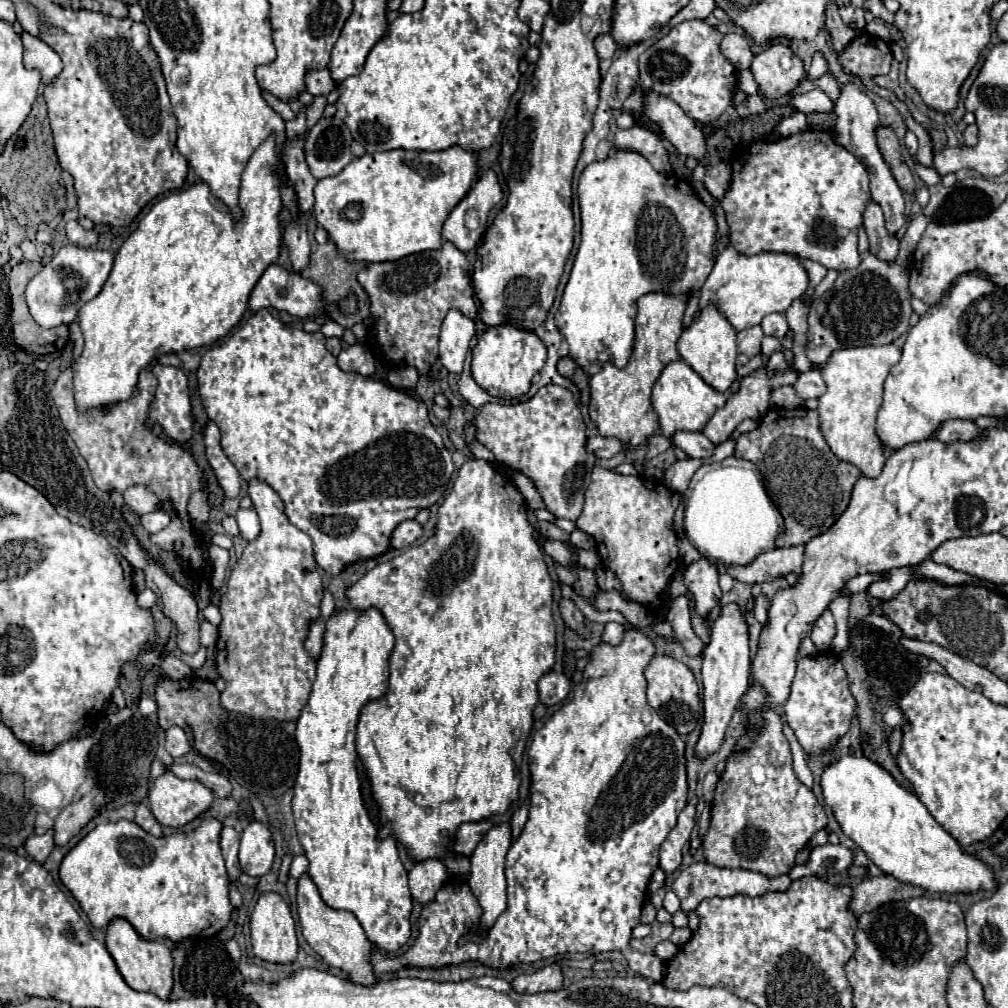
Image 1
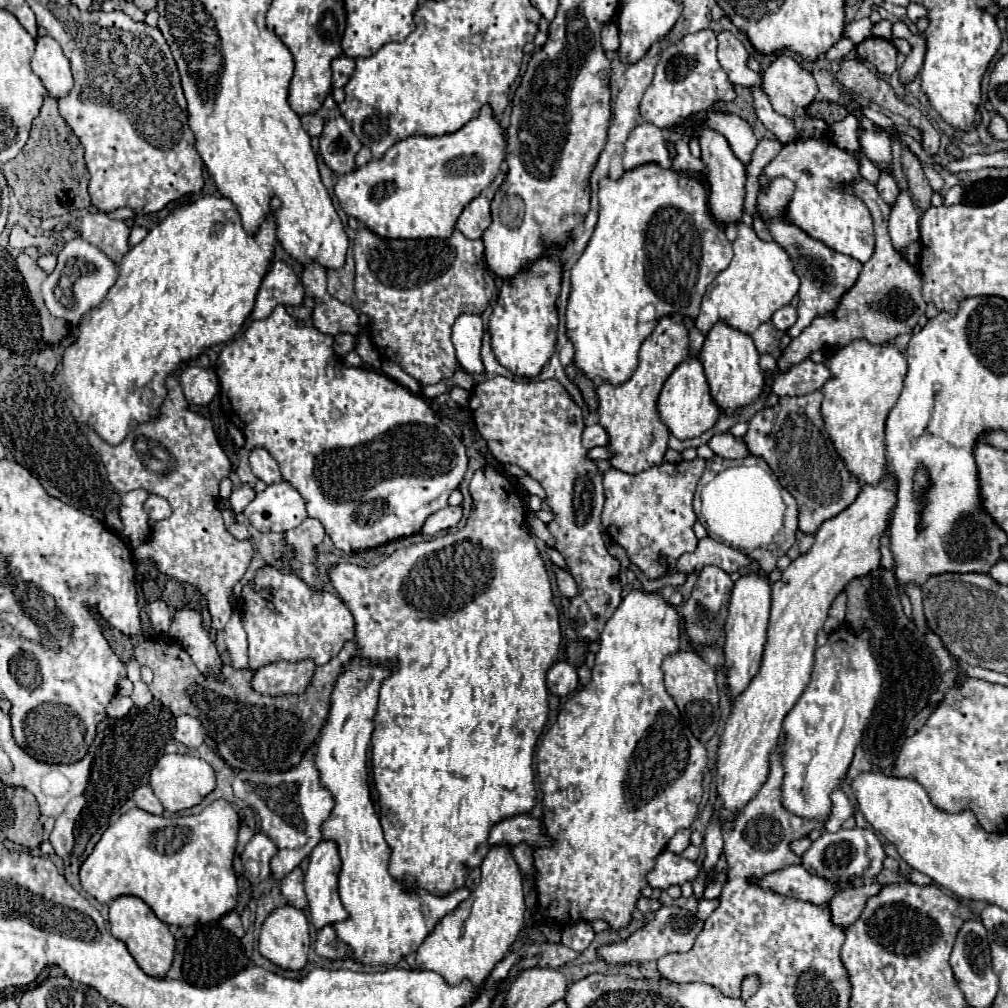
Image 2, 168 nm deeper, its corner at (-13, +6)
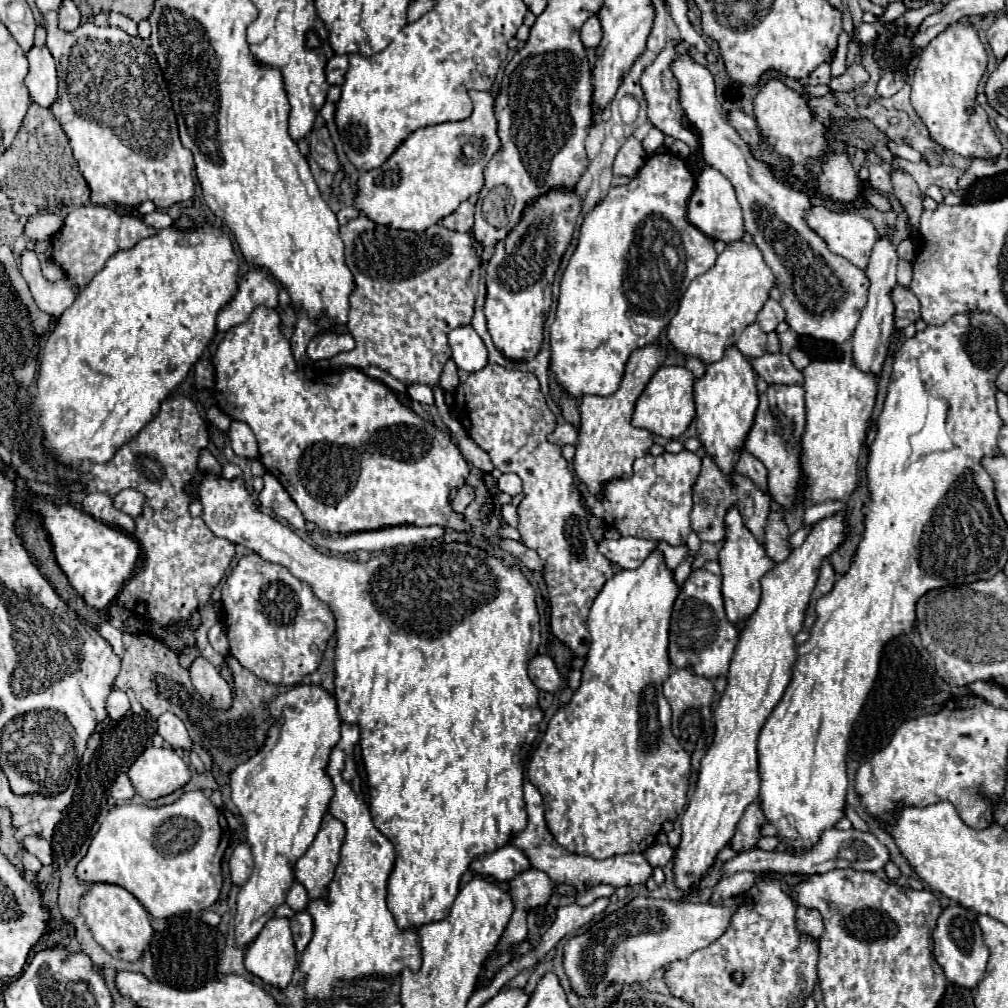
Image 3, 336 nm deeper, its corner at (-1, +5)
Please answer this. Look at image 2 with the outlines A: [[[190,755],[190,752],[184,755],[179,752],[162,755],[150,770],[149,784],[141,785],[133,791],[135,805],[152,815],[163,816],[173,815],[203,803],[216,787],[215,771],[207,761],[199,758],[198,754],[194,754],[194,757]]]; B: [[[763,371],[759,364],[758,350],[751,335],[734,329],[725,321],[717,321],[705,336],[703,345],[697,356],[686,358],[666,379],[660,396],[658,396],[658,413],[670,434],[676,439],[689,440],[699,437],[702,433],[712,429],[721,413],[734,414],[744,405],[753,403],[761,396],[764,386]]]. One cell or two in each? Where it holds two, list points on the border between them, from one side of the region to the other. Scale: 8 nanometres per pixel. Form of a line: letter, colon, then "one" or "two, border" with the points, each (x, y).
A: two, border (149, 784), (153, 794), (160, 801), (166, 813)
B: two, border (697, 356), (709, 385), (710, 396), (723, 412)

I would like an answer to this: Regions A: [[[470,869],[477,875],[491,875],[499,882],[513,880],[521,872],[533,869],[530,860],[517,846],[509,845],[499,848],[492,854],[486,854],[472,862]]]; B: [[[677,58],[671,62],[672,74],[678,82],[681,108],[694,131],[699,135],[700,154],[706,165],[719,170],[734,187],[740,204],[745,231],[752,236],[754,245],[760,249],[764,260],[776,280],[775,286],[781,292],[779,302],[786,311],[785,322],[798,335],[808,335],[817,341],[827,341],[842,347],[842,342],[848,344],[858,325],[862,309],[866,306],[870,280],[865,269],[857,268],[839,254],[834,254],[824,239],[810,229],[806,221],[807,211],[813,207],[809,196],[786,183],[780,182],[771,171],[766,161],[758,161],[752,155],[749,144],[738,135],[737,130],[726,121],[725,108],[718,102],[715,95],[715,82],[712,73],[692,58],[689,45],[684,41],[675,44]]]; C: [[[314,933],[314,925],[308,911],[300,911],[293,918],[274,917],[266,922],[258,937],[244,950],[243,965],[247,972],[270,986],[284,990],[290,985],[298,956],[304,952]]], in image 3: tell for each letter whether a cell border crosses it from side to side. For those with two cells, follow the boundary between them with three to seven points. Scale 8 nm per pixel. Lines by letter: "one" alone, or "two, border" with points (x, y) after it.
A: one
B: one
C: two, border (289, 919), (289, 930), (298, 955)

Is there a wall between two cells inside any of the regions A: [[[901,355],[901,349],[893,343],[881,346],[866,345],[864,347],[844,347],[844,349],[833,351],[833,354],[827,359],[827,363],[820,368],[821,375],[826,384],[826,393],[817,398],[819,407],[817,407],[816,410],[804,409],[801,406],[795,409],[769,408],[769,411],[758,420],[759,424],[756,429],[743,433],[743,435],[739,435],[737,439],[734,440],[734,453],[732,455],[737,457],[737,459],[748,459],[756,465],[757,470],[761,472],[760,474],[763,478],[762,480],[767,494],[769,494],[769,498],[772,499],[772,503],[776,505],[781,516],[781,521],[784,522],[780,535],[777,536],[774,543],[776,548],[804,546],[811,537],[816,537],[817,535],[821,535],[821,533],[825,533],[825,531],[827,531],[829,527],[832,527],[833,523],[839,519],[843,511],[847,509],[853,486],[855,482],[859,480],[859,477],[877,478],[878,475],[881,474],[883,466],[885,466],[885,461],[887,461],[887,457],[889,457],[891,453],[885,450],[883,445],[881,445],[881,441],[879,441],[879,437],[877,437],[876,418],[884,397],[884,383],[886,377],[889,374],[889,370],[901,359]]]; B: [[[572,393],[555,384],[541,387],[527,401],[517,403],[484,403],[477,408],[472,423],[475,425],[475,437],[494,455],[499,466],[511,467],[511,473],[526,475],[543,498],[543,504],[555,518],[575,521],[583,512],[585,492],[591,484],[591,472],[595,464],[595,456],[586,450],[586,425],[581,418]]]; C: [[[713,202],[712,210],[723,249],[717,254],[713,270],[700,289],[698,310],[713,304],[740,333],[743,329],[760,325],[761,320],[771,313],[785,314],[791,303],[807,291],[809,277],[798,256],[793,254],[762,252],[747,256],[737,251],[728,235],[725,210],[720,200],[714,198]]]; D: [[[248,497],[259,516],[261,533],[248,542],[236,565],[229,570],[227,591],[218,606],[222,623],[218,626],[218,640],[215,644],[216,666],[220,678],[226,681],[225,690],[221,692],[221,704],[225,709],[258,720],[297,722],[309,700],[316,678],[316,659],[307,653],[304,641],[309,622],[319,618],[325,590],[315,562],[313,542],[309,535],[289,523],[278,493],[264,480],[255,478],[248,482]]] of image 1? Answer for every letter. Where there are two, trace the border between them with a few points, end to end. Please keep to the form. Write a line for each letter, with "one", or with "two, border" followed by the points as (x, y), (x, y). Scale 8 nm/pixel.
A: two, border (816, 410), (819, 428), (830, 450), (840, 460), (850, 462), (862, 475)
B: one
C: one
D: one

